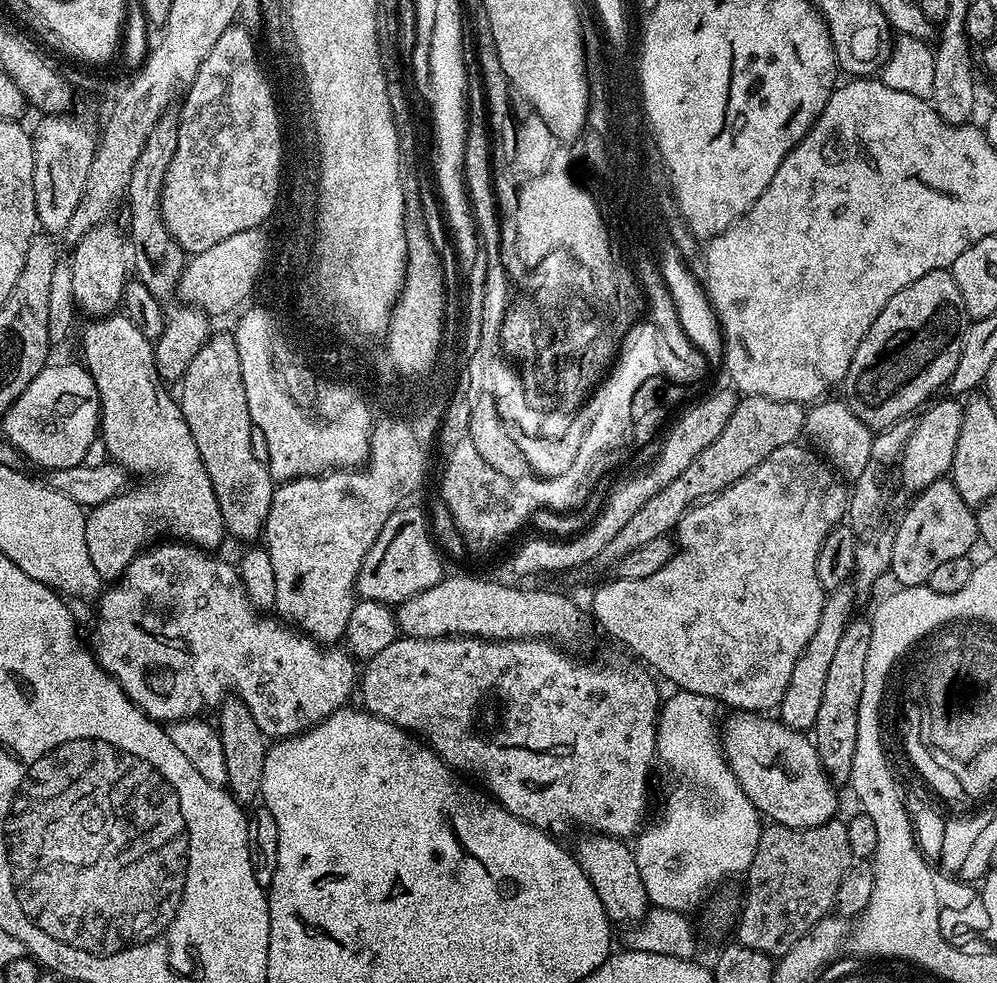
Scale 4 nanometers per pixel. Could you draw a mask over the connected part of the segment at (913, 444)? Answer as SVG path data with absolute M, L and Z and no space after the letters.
M956 398L948 399L952 400L937 399L927 405L926 411L916 420L904 453L900 456L898 473L900 472L901 482L909 488L909 493L921 492L923 488L929 488L933 482L943 480L951 473L954 446L958 446L958 434L962 430L964 404L956 401L959 400Z

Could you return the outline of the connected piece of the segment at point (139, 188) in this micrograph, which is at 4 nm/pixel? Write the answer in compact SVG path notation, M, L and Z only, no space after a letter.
M172 110L164 112L162 118L158 118L154 130L150 130L146 138L146 144L142 146L142 154L138 154L138 162L134 162L130 170L130 182L126 193L130 264L134 269L135 279L141 280L146 290L150 290L150 294L159 298L166 298L171 292L173 295L177 291L186 263L186 253L166 230L164 215L160 210L160 197L164 195L166 170L168 163L174 158L179 125L177 113Z

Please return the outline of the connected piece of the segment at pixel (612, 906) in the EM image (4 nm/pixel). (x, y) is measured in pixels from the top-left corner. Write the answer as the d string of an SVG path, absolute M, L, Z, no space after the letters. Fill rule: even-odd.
M584 834L574 847L574 855L582 866L590 886L594 886L594 894L598 894L598 902L606 910L609 921L617 925L631 925L643 919L650 905L646 886L642 886L642 874L638 874L638 862L636 853L628 848L623 839L615 836L601 836L599 834ZM617 920L617 921L616 921Z

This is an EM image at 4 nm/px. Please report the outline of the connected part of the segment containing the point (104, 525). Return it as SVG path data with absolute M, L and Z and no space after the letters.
M123 314L101 316L88 322L88 325L84 328L84 357L82 357L82 363L87 368L88 373L94 378L94 386L100 395L100 426L98 436L102 444L104 440L105 450L112 455L109 457L129 474L135 474L137 472L140 476L149 476L149 480L142 481L137 488L129 487L127 490L121 492L119 496L102 502L98 507L91 509L85 515L84 526L87 549L90 552L90 559L94 564L94 568L97 570L102 581L115 582L119 580L120 575L130 566L130 562L134 562L136 556L139 556L149 545L159 541L161 538L171 538L173 541L183 542L205 550L216 550L216 547L223 540L226 540L226 529L224 519L222 518L222 510L218 506L218 498L214 494L214 486L210 482L210 474L206 474L206 466L198 454L198 446L194 446L194 434L190 434L190 426L186 426L186 418L180 413L179 403L174 399L173 393L171 396L164 389L167 387L162 383L160 373L156 371L156 354L153 341L148 340L146 334L142 334L142 330L138 330L138 326L134 326L134 322L130 322L128 316Z

